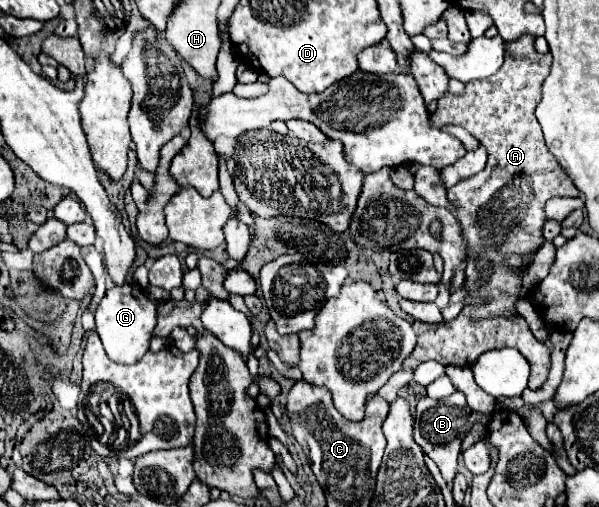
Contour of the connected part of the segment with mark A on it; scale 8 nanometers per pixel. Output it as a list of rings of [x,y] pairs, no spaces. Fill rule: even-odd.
[[[534,36],[506,42],[506,50],[506,60],[494,76],[468,82],[462,96],[446,94],[440,98],[440,104],[430,118],[430,124],[436,128],[442,124],[458,124],[466,130],[494,130],[482,132],[482,136],[494,136],[484,138],[494,144],[494,156],[488,156],[486,168],[466,184],[456,184],[448,190],[448,200],[454,204],[454,216],[462,226],[468,248],[464,280],[468,292],[464,298],[466,304],[452,322],[442,322],[418,336],[416,348],[406,360],[406,368],[426,360],[464,368],[472,366],[492,348],[518,348],[530,362],[528,388],[536,390],[546,382],[550,352],[544,342],[538,342],[532,336],[526,320],[514,310],[522,290],[520,272],[504,268],[504,260],[506,256],[516,254],[528,264],[528,256],[544,244],[542,226],[546,222],[546,200],[552,196],[580,196],[580,192],[548,152],[540,124],[534,116],[534,108],[542,98],[540,86],[550,72],[552,56],[534,50]]]

